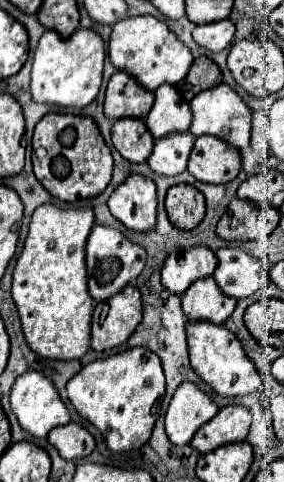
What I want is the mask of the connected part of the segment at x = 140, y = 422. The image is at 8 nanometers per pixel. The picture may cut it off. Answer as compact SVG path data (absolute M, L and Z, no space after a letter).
M135 347L107 359L93 361L67 383L69 401L83 419L97 427L107 449L113 453L129 453L141 449L149 441L161 409L157 403L163 393L165 377L161 361L145 347Z

